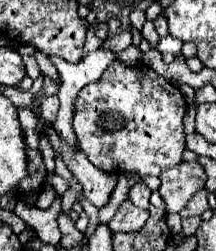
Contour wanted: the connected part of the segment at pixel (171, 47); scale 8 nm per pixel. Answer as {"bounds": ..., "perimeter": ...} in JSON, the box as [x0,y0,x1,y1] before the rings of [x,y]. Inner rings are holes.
{"bounds":[157,36,183,56],"perimeter":[[[163,36],[157,42],[157,50],[161,54],[173,54],[173,56],[181,54],[181,46],[183,46],[183,42],[177,40],[177,38],[173,38],[173,36]]]}

